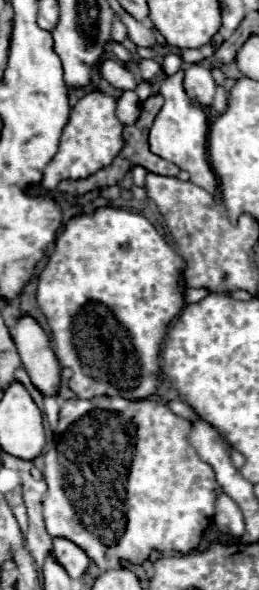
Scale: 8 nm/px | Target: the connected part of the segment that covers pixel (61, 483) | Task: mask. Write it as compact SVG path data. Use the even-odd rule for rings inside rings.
M67 399L59 411L55 445L49 445L43 453L43 477L47 483L43 515L47 533L73 541L101 571L119 569L121 561L143 563L151 551L191 553L197 549L203 531L213 521L213 505L221 491L213 469L199 459L189 443L189 433L191 421L151 399Z

